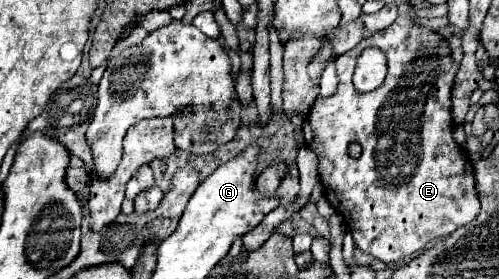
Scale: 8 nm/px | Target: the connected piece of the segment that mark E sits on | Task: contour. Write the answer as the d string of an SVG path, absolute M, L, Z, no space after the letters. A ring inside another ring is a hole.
M399 16L389 28L369 36L363 44L341 54L335 60L339 90L323 98L319 96L303 122L305 146L309 146L319 160L319 180L325 188L325 196L335 210L341 210L355 246L381 262L397 262L413 252L425 248L431 240L443 234L453 234L457 228L469 224L479 214L479 198L475 190L475 176L469 158L453 140L451 118L451 88L459 64L451 60L451 46L441 40L437 30L421 26L413 16ZM367 46L377 46L387 54L389 72L385 82L367 94L353 88L351 76L357 56ZM359 142L363 148L361 158L353 160L347 154L347 146Z

